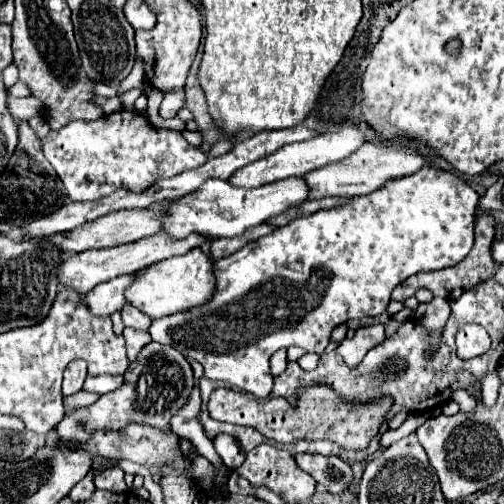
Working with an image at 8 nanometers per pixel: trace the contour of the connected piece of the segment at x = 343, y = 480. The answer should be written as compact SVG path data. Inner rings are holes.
M295 454L297 466L311 474L319 484L323 484L331 494L341 494L353 484L353 470L339 456L323 454Z

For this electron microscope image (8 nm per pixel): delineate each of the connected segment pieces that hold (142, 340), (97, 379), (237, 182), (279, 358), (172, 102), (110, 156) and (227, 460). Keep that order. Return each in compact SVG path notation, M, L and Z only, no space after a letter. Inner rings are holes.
M128 327L124 329L123 337L126 341L127 356L130 363L136 360L141 348L152 341L149 333L136 332L136 330Z
M87 376L83 390L95 394L107 394L119 388L121 384L123 384L123 376Z
M343 126L337 132L325 132L325 134L319 134L319 136L311 138L311 140L283 146L281 150L253 162L251 166L245 166L245 168L237 170L229 178L229 182L233 186L239 186L239 188L255 188L255 186L261 186L265 182L275 182L275 180L289 178L289 176L305 176L311 170L317 170L321 166L327 166L331 162L339 162L339 160L347 158L349 154L357 152L363 144L365 144L365 132L363 132L361 126Z
M281 348L271 356L271 374L273 376L281 374L285 370L285 366L287 366L287 350Z
M169 92L163 102L161 102L161 110L159 110L159 116L161 118L175 118L177 110L183 106L185 102L185 94L183 92Z
M127 110L113 112L95 122L77 120L61 130L51 130L43 138L43 152L73 202L97 200L121 186L143 190L161 178L171 178L207 162L207 156L197 146L191 146L181 132L151 128L141 114Z
M219 434L214 440L215 449L227 467L236 469L245 461L245 456L238 442L232 436Z

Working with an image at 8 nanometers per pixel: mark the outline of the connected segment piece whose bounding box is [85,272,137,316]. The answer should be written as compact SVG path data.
M123 274L121 278L113 278L109 282L97 284L85 298L85 304L91 308L97 316L111 316L115 310L121 310L125 306L125 290L129 288L129 282L133 282L137 274Z

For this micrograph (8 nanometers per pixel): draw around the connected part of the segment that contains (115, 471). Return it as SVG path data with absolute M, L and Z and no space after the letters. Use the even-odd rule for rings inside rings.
M111 468L107 472L99 472L95 480L95 486L97 490L109 490L113 493L124 493L128 490L128 487L124 480L124 471L121 468Z

